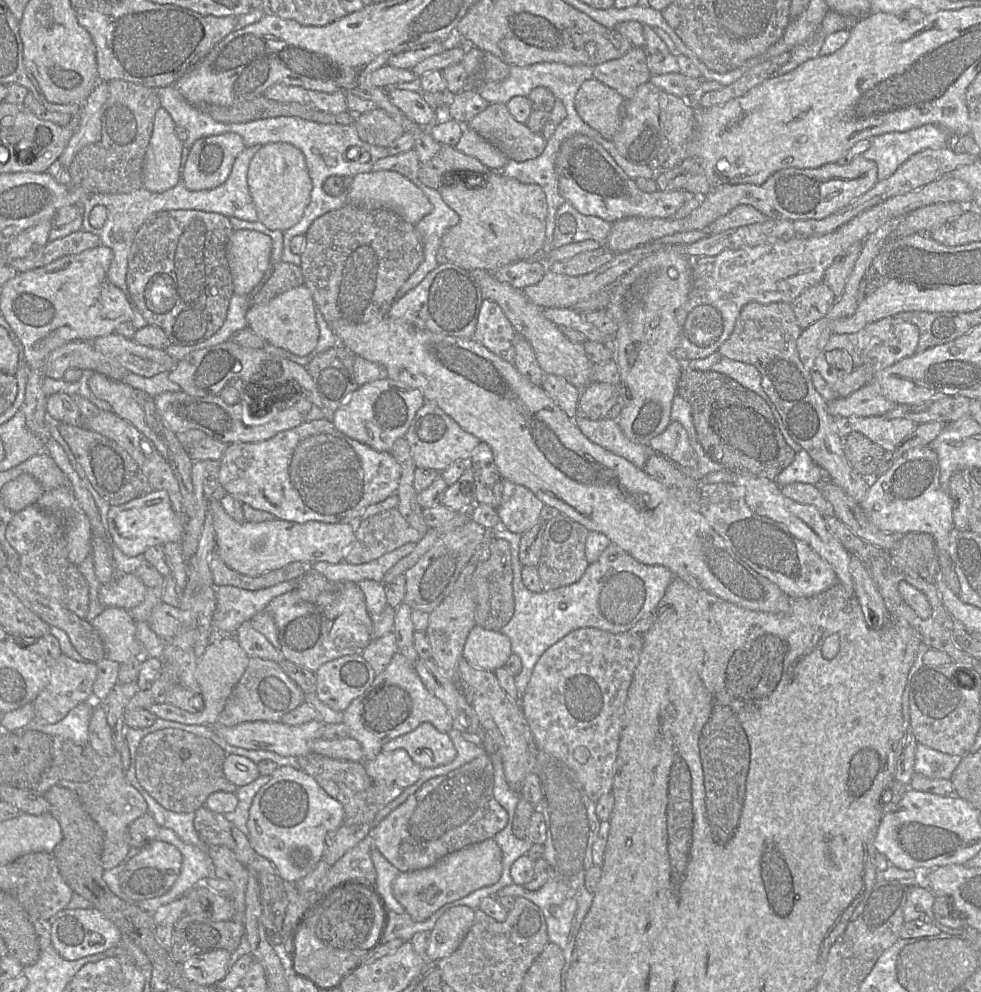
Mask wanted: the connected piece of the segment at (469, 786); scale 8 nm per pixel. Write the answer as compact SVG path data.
M484 732L482 739L484 754L447 774L431 778L423 783L405 802L381 822L372 826L365 838L330 867L322 886L312 891L301 892L294 885L288 885L282 954L291 971L292 962L289 954L287 955L287 936L296 919L324 890L340 881L360 878L376 883L377 873L371 859L373 849L379 850L400 872L410 872L431 867L452 852L493 838L506 826L507 812L493 796L494 773L491 754L495 753L495 745Z

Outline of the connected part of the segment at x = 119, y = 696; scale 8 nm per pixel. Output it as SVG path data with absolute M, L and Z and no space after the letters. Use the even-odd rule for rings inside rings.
M136 681L122 684L117 683L105 700L107 722L111 729L115 751L120 754L124 745L125 721L124 714L127 704L134 694L139 691Z

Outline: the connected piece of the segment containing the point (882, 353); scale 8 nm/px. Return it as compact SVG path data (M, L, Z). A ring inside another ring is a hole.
M885 317L872 322L855 333L833 334L817 356L813 370L819 372L834 391L837 398L845 398L865 384L872 381L880 370L915 354L919 342L919 329L912 323L907 323L895 317ZM832 350L846 351L852 359L852 371L834 368L827 361L827 354Z

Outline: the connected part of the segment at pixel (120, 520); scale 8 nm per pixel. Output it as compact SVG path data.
M165 490L152 491L125 504L111 506L107 514L109 538L128 557L141 555L155 545L164 545L167 542L181 543L184 532L184 516L179 516L173 510Z

